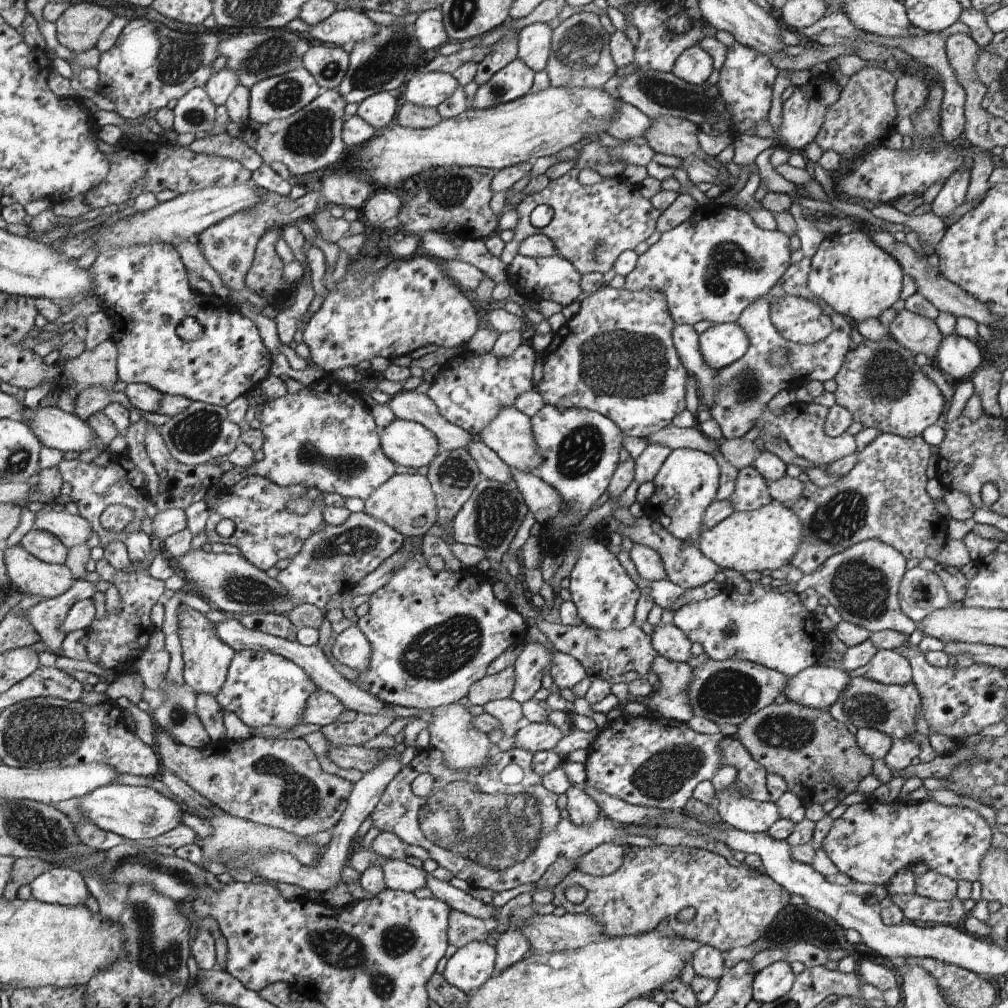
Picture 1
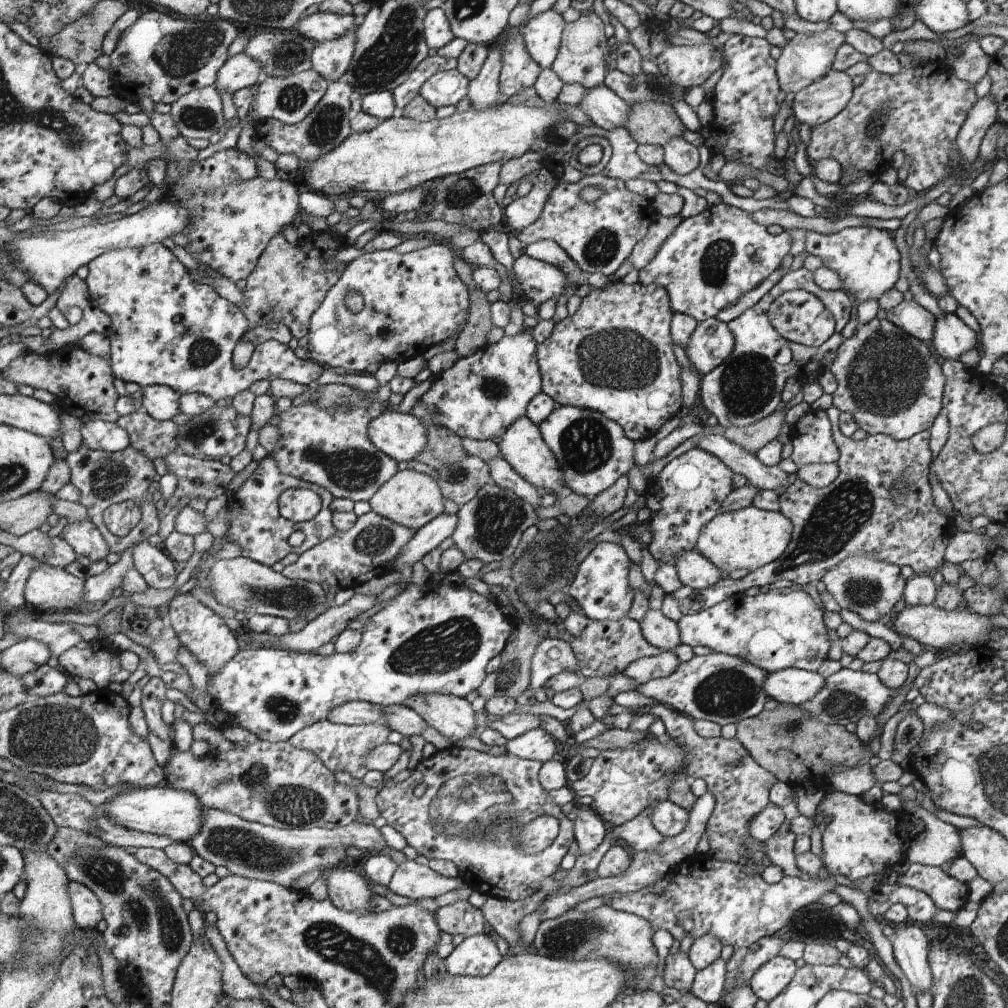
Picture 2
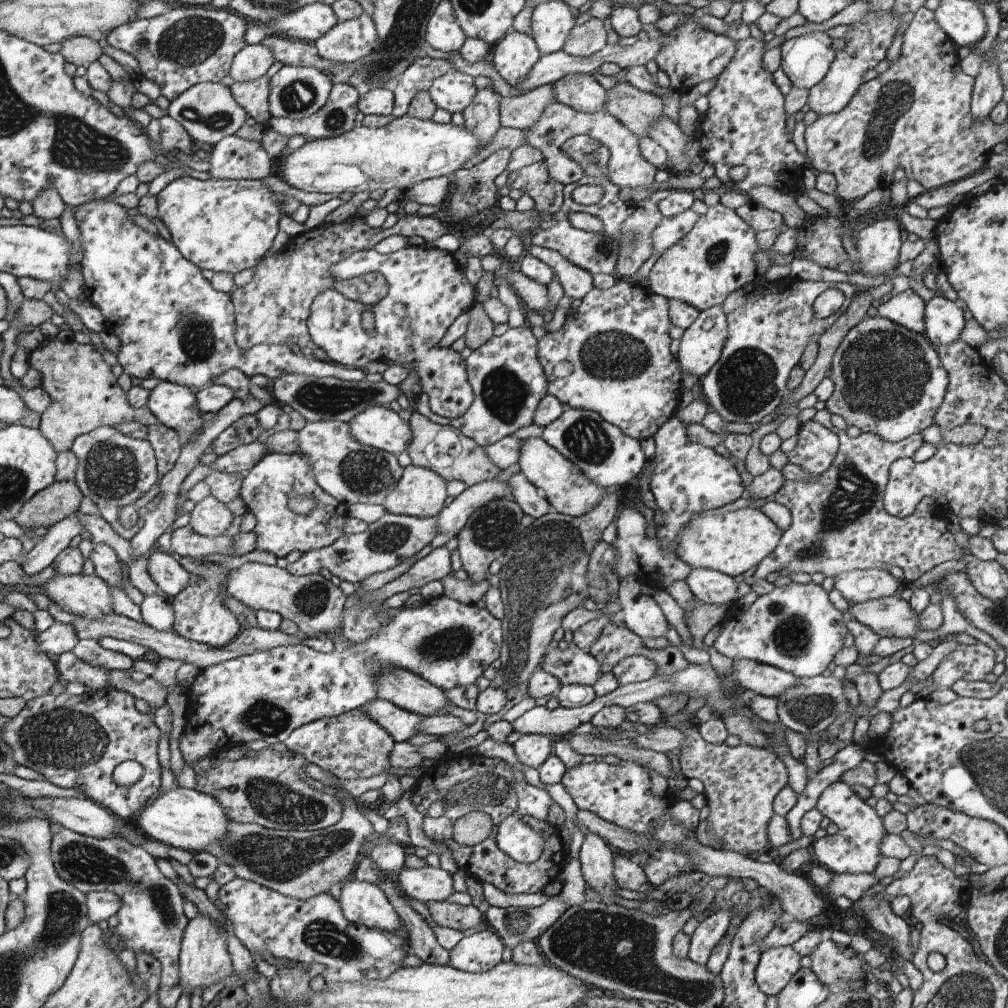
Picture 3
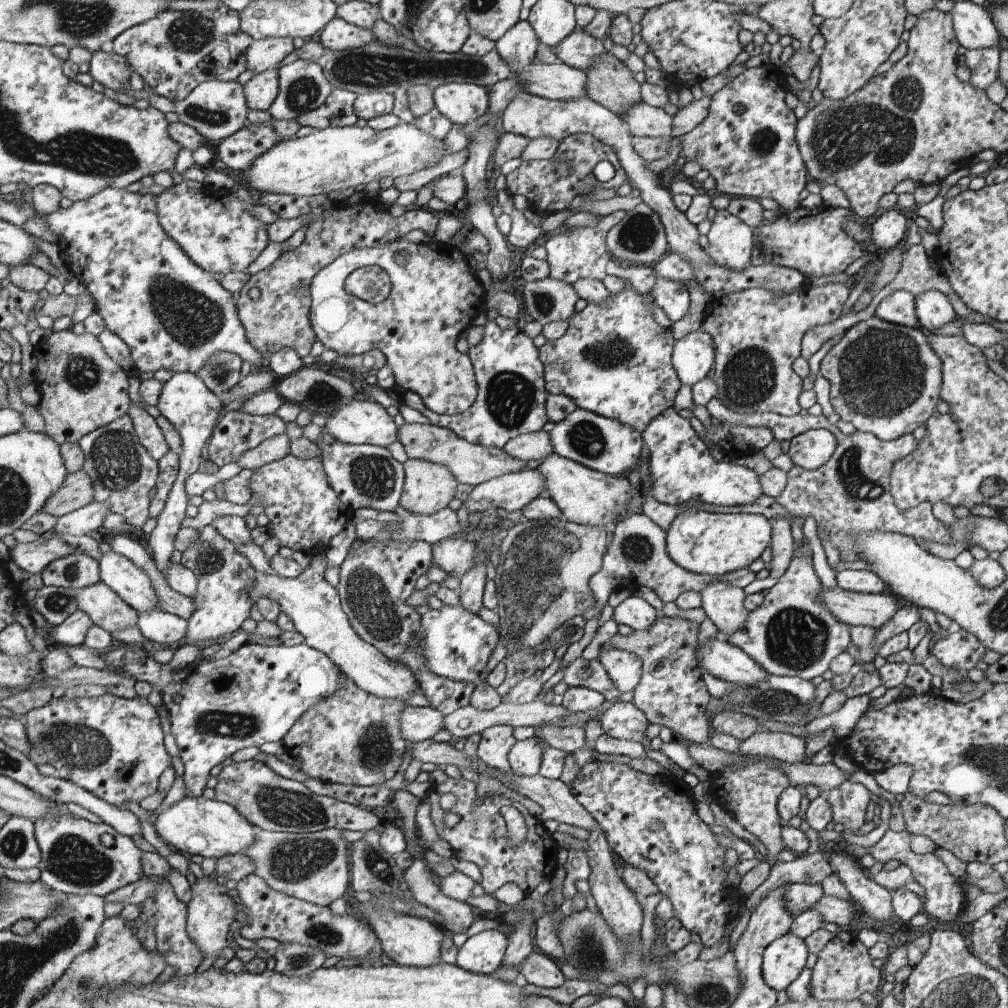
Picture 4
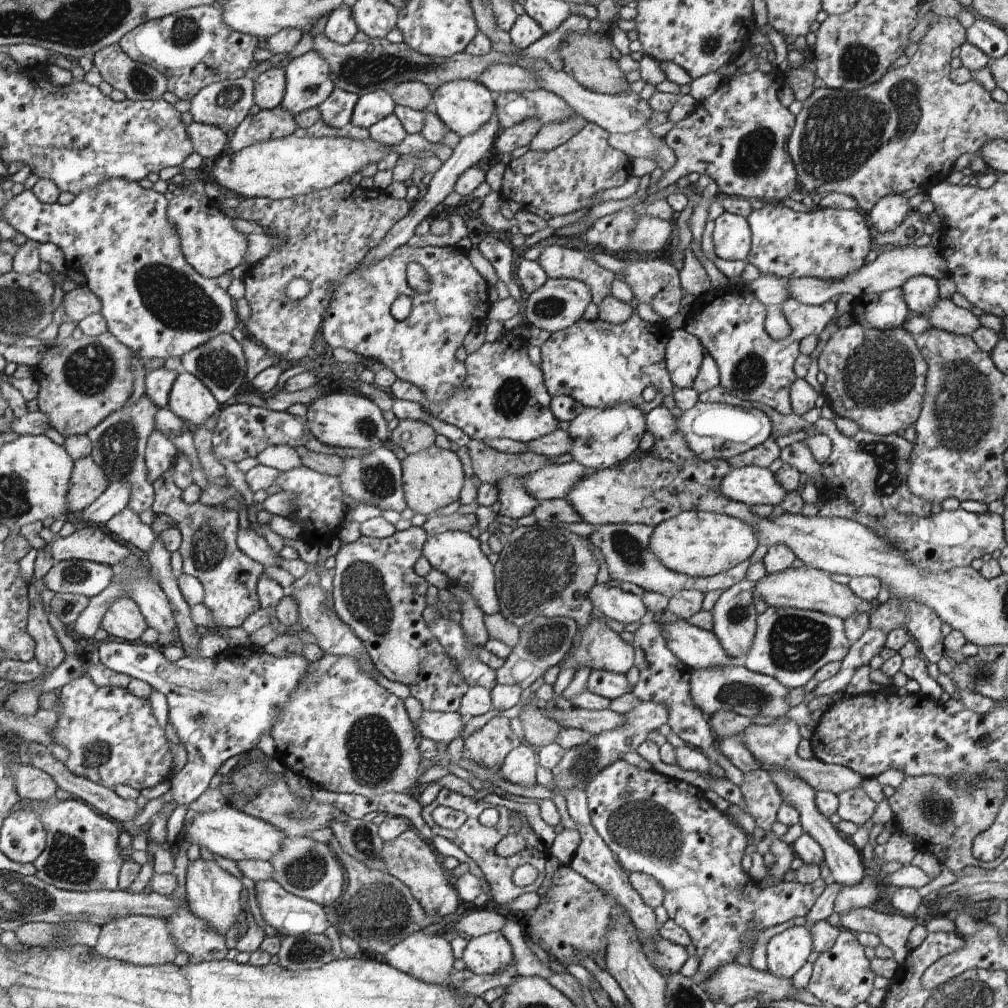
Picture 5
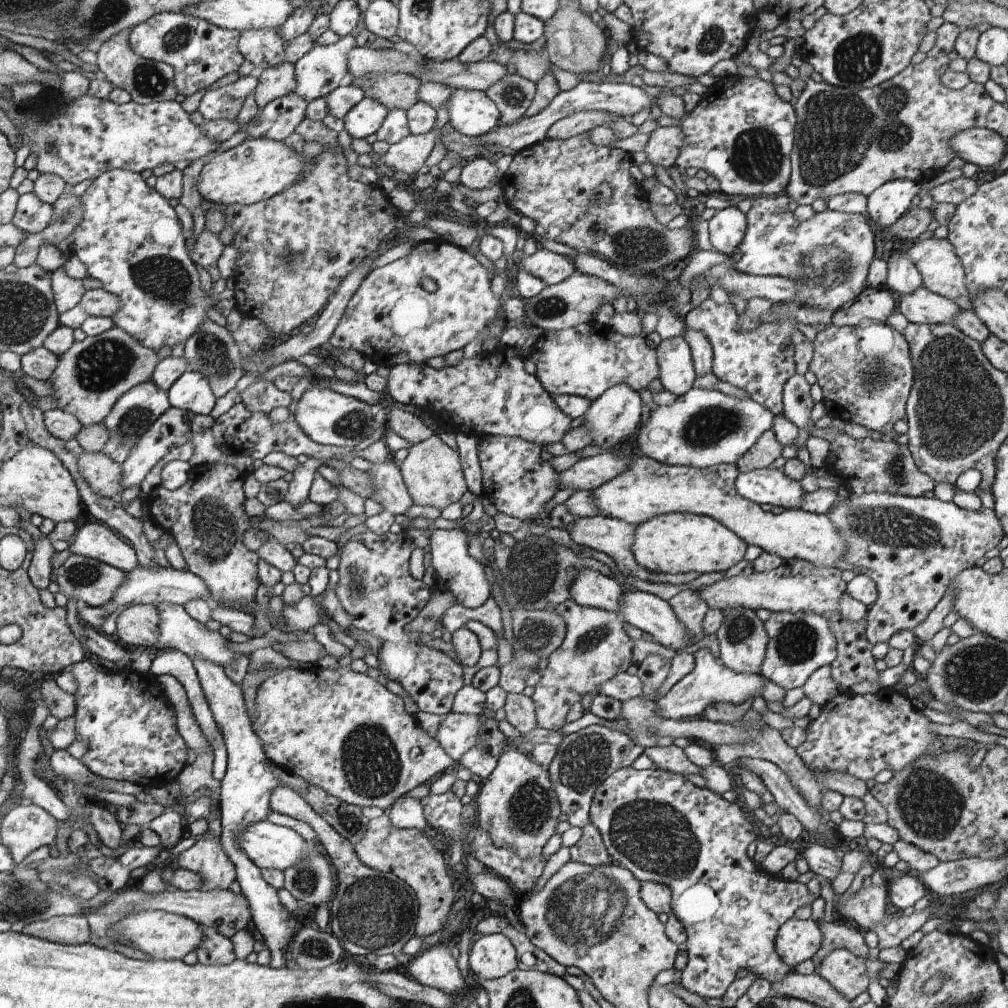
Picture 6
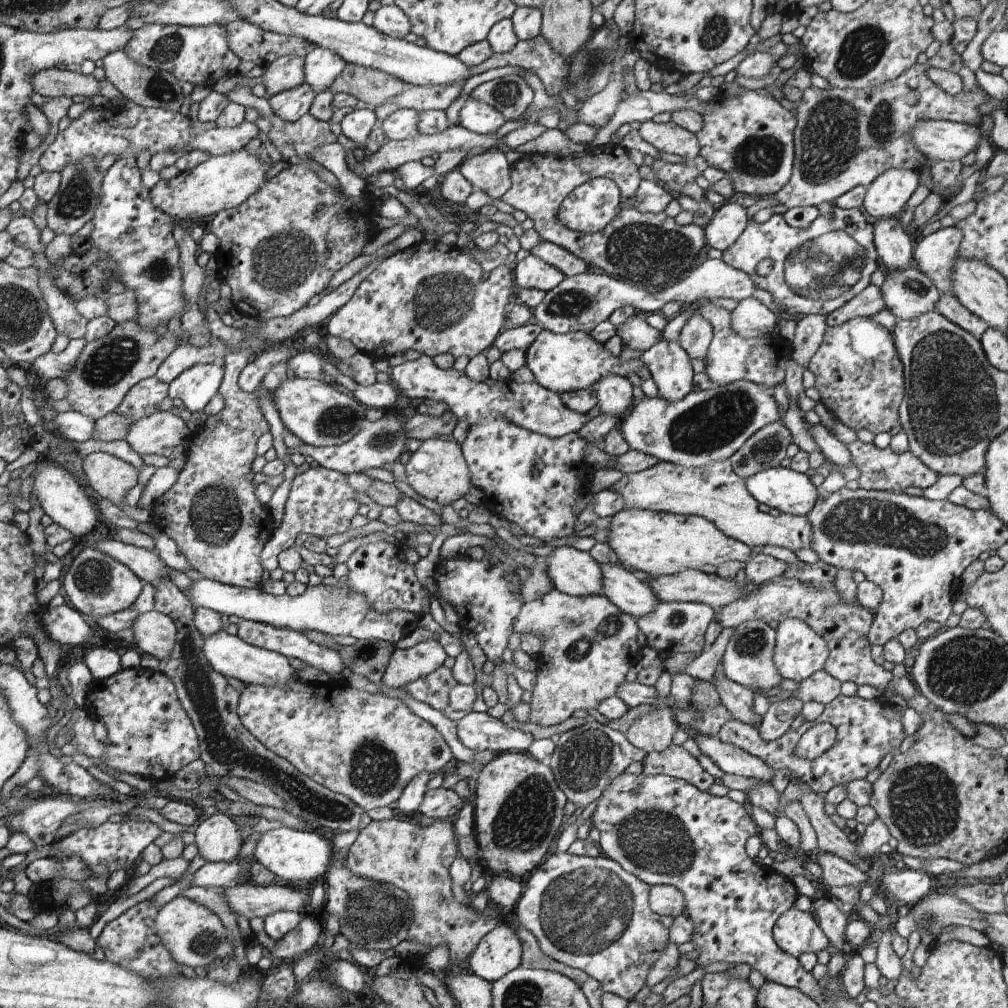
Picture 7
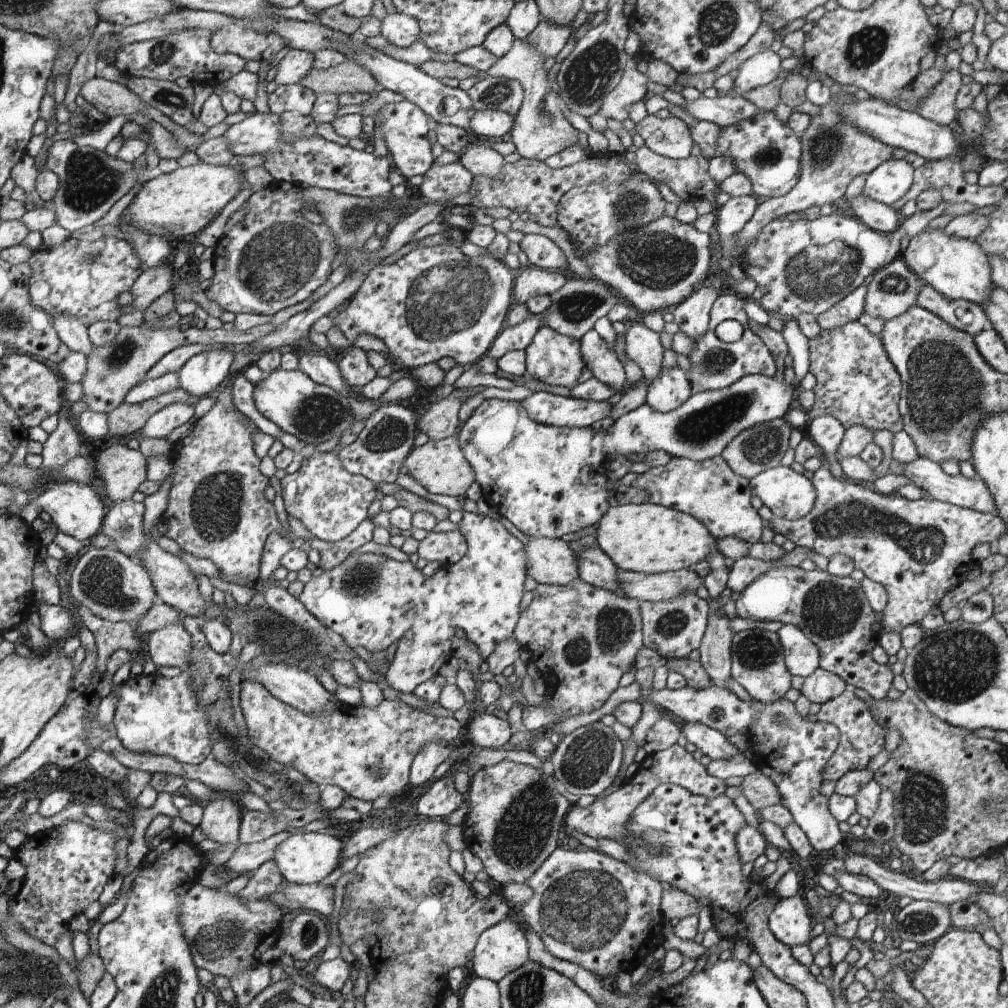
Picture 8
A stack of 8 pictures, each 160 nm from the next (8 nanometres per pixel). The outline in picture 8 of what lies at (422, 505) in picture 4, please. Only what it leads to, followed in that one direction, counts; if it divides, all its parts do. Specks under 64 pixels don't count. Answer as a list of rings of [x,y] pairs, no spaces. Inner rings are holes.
[[[458,435],[441,441],[430,439],[425,445],[413,447],[404,465],[414,479],[432,494],[462,498],[470,484],[475,481],[475,469],[463,450],[460,450]]]

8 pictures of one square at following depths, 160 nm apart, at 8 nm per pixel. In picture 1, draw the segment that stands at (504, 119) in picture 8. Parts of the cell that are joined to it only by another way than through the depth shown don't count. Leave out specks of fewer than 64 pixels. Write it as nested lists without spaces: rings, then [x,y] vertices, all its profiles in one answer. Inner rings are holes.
[[[417,71],[412,72],[401,90],[404,100],[423,107],[437,108],[459,88],[459,81],[453,73]]]

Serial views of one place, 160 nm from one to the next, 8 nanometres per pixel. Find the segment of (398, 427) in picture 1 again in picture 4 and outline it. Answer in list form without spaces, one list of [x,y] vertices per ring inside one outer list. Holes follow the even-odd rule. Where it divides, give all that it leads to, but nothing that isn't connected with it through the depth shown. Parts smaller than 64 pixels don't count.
[[[360,398],[334,410],[321,423],[322,428],[337,441],[349,445],[390,446],[399,430],[382,404]]]

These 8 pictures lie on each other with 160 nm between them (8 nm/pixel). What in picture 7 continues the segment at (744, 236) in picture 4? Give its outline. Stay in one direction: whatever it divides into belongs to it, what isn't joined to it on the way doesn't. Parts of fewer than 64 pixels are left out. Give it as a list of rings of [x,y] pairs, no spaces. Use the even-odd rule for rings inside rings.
[[[730,202],[715,211],[705,226],[710,247],[724,252],[731,247],[746,228],[746,209],[739,203]]]

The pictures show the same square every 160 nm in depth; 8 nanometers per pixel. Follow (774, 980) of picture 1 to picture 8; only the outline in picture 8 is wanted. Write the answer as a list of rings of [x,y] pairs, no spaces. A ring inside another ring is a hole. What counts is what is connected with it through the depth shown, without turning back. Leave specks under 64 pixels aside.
[[[801,892],[782,894],[779,903],[769,914],[772,934],[790,948],[808,945],[814,924],[810,908]]]

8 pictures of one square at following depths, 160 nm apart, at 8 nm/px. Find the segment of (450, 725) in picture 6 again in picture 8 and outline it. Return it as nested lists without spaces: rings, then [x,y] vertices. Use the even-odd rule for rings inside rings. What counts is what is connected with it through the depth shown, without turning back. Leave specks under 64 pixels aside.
[[[488,712],[485,714],[473,713],[472,718],[465,724],[464,733],[467,733],[469,736],[469,741],[482,748],[505,748],[507,747],[508,740],[512,736],[510,730],[510,724],[507,720],[498,718]]]

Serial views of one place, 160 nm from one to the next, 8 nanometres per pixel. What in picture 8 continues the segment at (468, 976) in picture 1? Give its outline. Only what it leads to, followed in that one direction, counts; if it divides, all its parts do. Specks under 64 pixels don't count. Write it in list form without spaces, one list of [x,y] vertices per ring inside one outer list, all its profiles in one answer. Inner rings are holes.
[[[505,918],[479,938],[472,968],[478,977],[501,981],[529,960],[528,943],[516,922]]]

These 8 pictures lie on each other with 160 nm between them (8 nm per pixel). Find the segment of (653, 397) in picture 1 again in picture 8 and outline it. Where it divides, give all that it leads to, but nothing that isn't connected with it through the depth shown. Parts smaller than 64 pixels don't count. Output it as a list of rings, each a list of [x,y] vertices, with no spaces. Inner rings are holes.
[[[548,326],[540,327],[523,354],[528,374],[531,374],[532,378],[552,386],[568,386],[568,384],[576,382],[582,368],[586,366],[586,362],[582,357],[581,342],[578,339],[561,335]]]

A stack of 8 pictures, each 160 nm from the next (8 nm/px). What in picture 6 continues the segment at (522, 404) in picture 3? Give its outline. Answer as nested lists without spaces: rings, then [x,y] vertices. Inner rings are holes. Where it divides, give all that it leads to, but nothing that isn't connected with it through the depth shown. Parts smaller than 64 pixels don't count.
[[[502,345],[500,347],[499,350],[495,348],[494,351],[490,353],[482,353],[473,359],[462,359],[455,366],[442,367],[441,369],[434,369],[427,364],[400,363],[399,365],[391,367],[389,370],[385,394],[390,394],[394,400],[402,402],[402,404],[414,404],[417,410],[430,415],[438,424],[440,430],[445,432],[449,437],[459,433],[464,433],[465,435],[475,438],[480,438],[480,436],[484,435],[504,435],[509,437],[520,437],[530,442],[540,443],[541,445],[548,445],[560,441],[570,430],[570,422],[572,419],[559,407],[554,396],[543,386],[541,380],[536,375],[531,375],[524,370],[524,362],[520,360],[520,356],[517,354],[516,349],[504,347]]]

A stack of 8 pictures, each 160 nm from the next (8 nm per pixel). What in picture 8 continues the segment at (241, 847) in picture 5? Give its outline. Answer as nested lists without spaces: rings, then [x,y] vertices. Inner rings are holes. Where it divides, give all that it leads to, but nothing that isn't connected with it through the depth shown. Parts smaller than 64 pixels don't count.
[[[300,833],[284,839],[274,853],[274,862],[283,871],[284,878],[295,885],[311,885],[324,880],[334,868],[338,867],[342,854],[342,841],[334,836],[320,833]]]

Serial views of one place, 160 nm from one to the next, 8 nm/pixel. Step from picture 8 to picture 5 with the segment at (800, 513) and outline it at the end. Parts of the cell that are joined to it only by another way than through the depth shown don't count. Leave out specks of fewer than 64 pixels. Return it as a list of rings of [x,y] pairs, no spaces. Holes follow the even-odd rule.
[[[754,465],[732,469],[720,483],[719,492],[730,500],[748,503],[751,506],[779,505],[788,493],[768,468]]]

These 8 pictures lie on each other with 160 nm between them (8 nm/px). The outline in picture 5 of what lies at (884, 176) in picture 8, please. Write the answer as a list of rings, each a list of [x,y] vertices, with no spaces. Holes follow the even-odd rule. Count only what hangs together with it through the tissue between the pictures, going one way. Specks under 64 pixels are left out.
[[[903,193],[885,194],[870,210],[870,222],[878,232],[890,232],[906,218],[911,210]]]

